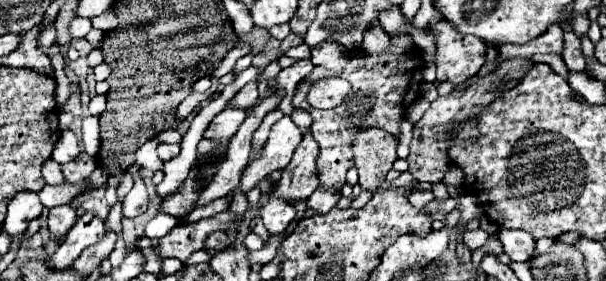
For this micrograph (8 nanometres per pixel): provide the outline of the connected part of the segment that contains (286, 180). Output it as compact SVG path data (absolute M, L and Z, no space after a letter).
M308 131L302 143L296 147L292 161L282 171L282 179L274 185L272 189L274 195L284 199L290 205L294 205L296 201L308 199L318 187L316 157L318 157L318 143Z

